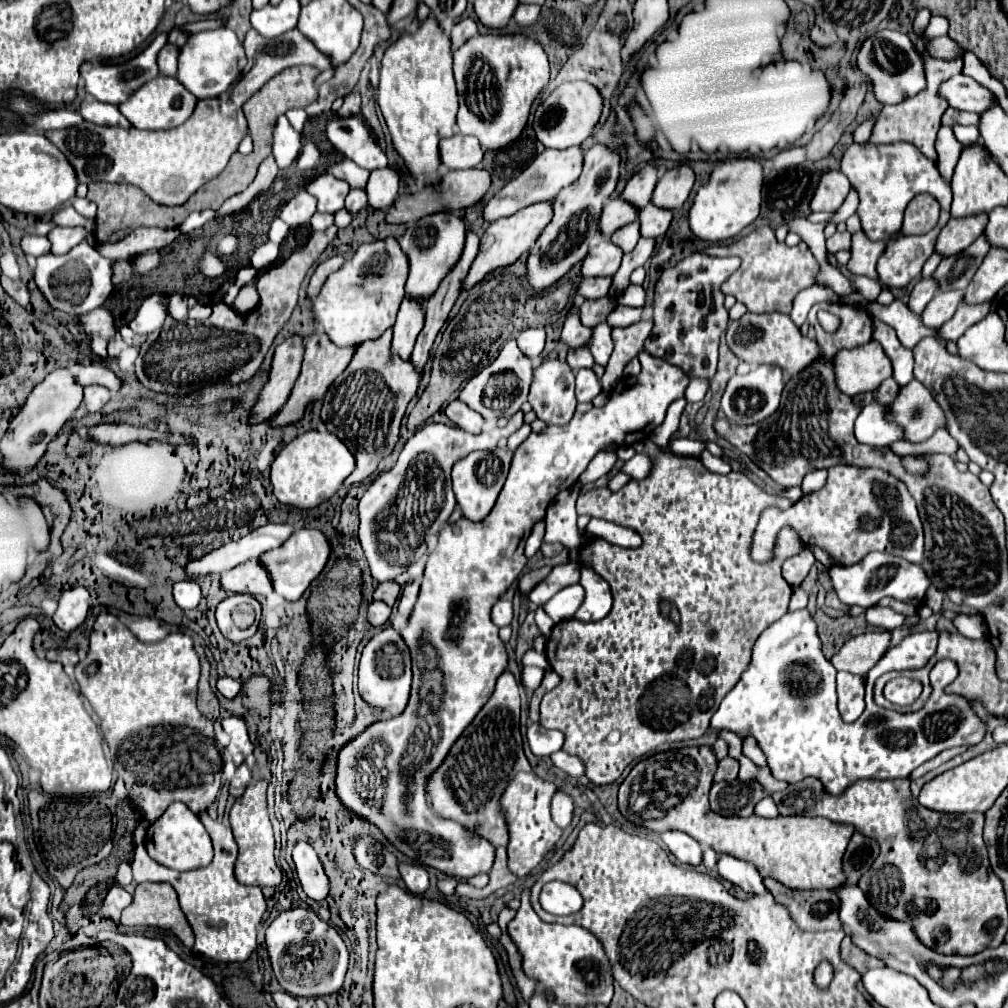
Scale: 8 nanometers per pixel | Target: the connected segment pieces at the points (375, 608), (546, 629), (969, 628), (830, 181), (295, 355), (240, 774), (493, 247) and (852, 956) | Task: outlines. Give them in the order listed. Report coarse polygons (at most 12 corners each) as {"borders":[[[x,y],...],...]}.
{"borders":[[[380,602],[368,606],[368,622],[380,628],[390,618],[390,608]],[[543,607],[535,611],[535,622],[548,638],[554,622],[546,616]],[[960,613],[953,620],[958,631],[970,639],[986,637],[980,615]],[[826,172],[812,202],[842,204],[850,180],[842,172]],[[300,336],[276,346],[248,426],[282,410],[300,374]],[[246,764],[236,768],[230,780],[230,794],[242,796],[250,784],[250,768]],[[536,202],[490,224],[466,276],[470,290],[488,272],[514,264],[552,220]],[[848,936],[842,940],[840,958],[860,974],[884,966],[866,956]]]}

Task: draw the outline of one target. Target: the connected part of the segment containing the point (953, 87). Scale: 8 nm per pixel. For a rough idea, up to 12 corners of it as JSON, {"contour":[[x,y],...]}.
{"contour":[[964,74],[942,84],[952,108],[986,112],[998,102],[988,88]]}

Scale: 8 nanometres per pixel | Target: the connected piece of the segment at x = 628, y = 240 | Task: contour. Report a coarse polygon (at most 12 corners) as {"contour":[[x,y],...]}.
{"contour":[[638,220],[612,234],[612,242],[632,252],[640,238]]}

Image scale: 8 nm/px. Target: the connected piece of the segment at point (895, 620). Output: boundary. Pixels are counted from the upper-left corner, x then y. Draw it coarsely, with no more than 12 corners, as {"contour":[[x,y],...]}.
{"contour":[[872,606],[866,620],[876,628],[898,628],[906,616],[892,608]]}

